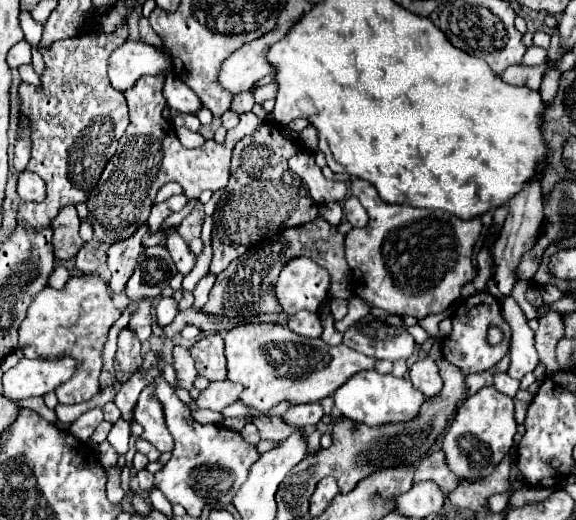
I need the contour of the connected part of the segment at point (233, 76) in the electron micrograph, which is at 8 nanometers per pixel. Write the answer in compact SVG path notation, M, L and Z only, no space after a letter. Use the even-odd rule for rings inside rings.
M298 19L278 23L278 27L274 31L270 31L264 37L256 39L254 43L246 43L238 51L234 51L222 63L222 71L218 77L220 85L236 95L236 93L248 89L250 85L254 85L258 79L270 75L274 71L274 67L270 67L270 63L266 63L266 53L268 53L270 45L274 45L278 39L282 39L284 33L290 31L290 27L296 21Z

